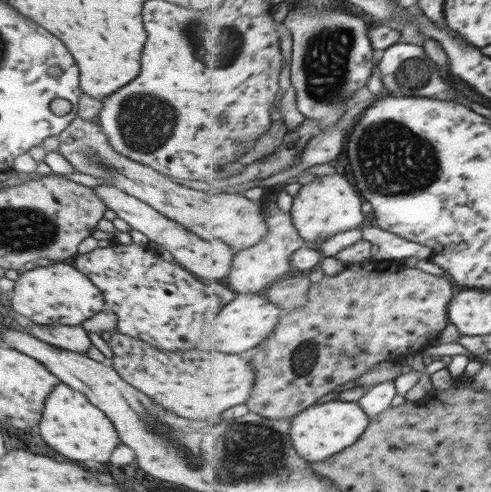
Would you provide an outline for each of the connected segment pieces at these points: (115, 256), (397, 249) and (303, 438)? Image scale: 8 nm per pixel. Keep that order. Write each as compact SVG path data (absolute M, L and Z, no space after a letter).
M113 242L108 247L96 247L87 253L76 254L71 260L71 264L83 273L101 293L104 310L110 310L116 316L116 331L118 333L145 341L160 351L184 351L196 348L196 346L191 346L191 336L189 338L177 338L177 332L173 332L177 322L181 322L179 310L183 306L191 306L195 302L199 302L201 296L219 296L221 304L229 304L238 294L231 292L221 282L215 284L215 282L200 281L175 262L165 261L152 249L132 242L128 244Z
M360 226L362 238L370 240L378 246L374 261L400 260L414 256L419 260L432 259L433 250L430 246L405 239L398 234L377 226Z
M337 398L326 403L315 403L295 415L291 421L291 442L299 456L311 463L325 462L353 446L370 426L370 418L358 401L345 402Z

